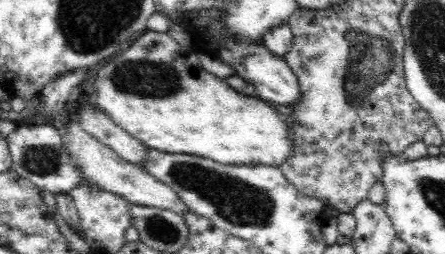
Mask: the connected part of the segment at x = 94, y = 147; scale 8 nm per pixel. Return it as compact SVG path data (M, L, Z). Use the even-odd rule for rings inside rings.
M77 120L70 121L69 131L63 133L68 153L72 155L74 163L80 167L82 177L89 179L92 186L97 189L112 191L124 197L130 205L140 205L143 207L156 207L171 210L178 217L183 218L187 212L191 212L187 204L169 186L149 175L145 170L141 170L139 165L125 161L117 155L109 146L103 145L97 139L90 137L79 125Z

